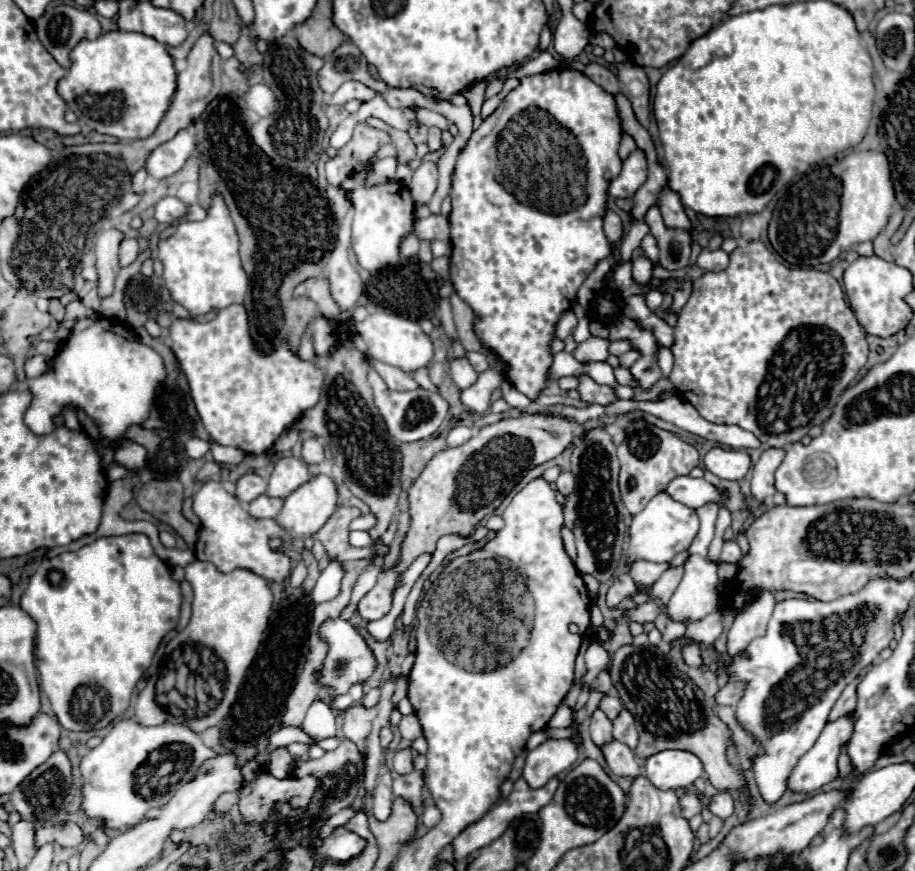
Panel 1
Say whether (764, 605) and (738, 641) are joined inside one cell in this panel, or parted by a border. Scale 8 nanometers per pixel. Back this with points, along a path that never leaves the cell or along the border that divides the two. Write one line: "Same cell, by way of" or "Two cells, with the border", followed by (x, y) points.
Same cell, by way of (745, 621)

